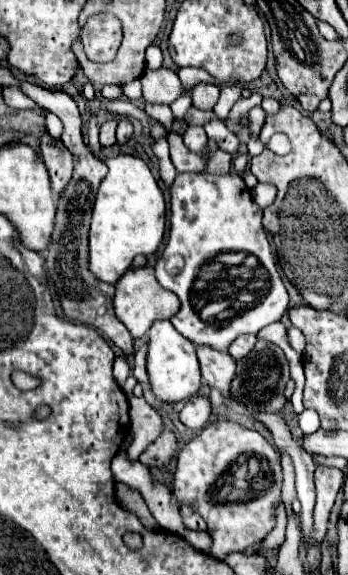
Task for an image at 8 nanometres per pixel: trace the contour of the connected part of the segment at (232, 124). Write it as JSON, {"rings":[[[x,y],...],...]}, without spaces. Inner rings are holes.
{"rings":[[[253,93],[249,99],[239,99],[235,105],[233,105],[233,109],[231,109],[231,113],[229,113],[229,129],[231,131],[239,131],[241,127],[237,127],[237,121],[247,113],[247,111],[251,111],[255,105],[259,105],[261,103],[261,95],[259,93]]]}

